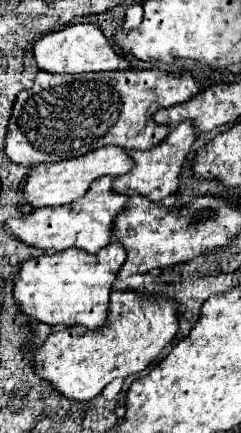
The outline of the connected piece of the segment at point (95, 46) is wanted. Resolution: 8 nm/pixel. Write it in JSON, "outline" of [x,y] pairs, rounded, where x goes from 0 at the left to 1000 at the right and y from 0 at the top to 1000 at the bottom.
{"outline":[[[390,53],[282,58],[249,72],[199,76],[141,99],[141,132],[166,159],[207,169],[373,169],[373,164],[506,164],[539,159],[531,136],[490,122]]]}

